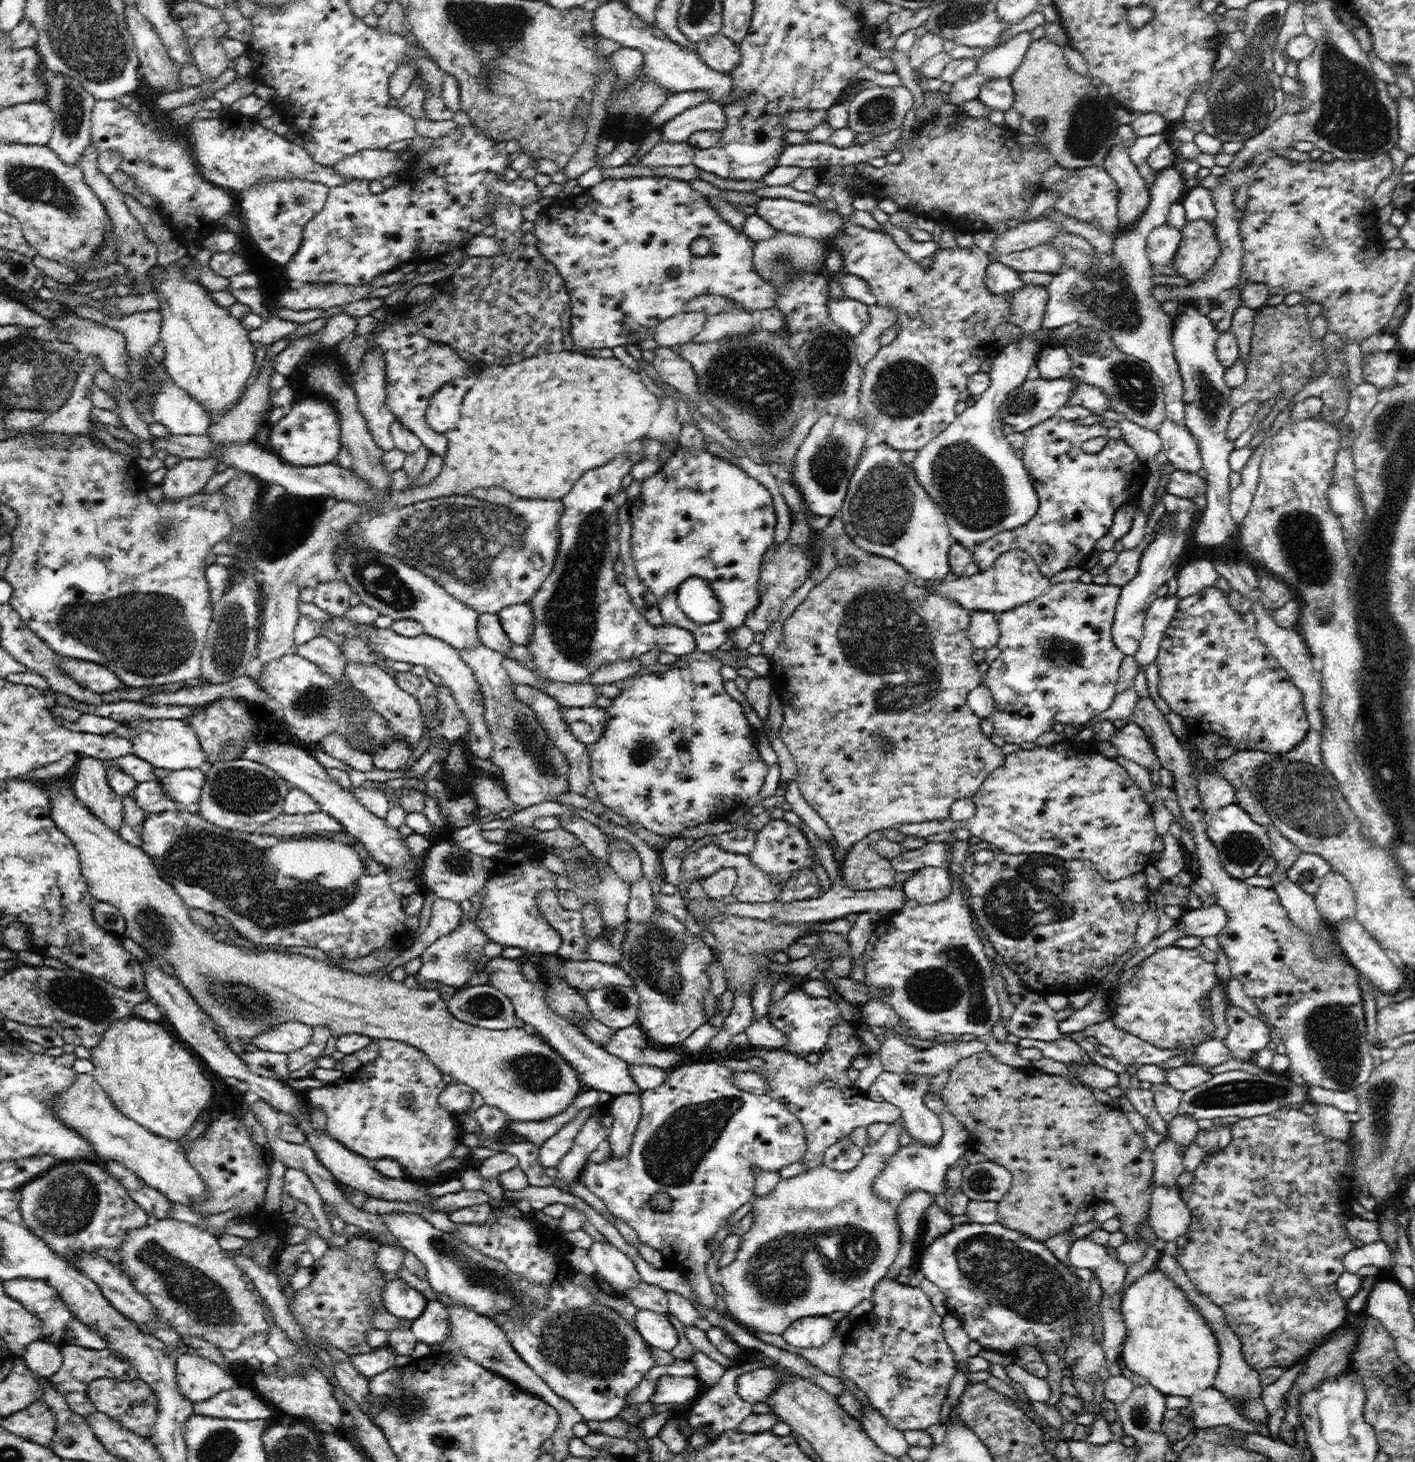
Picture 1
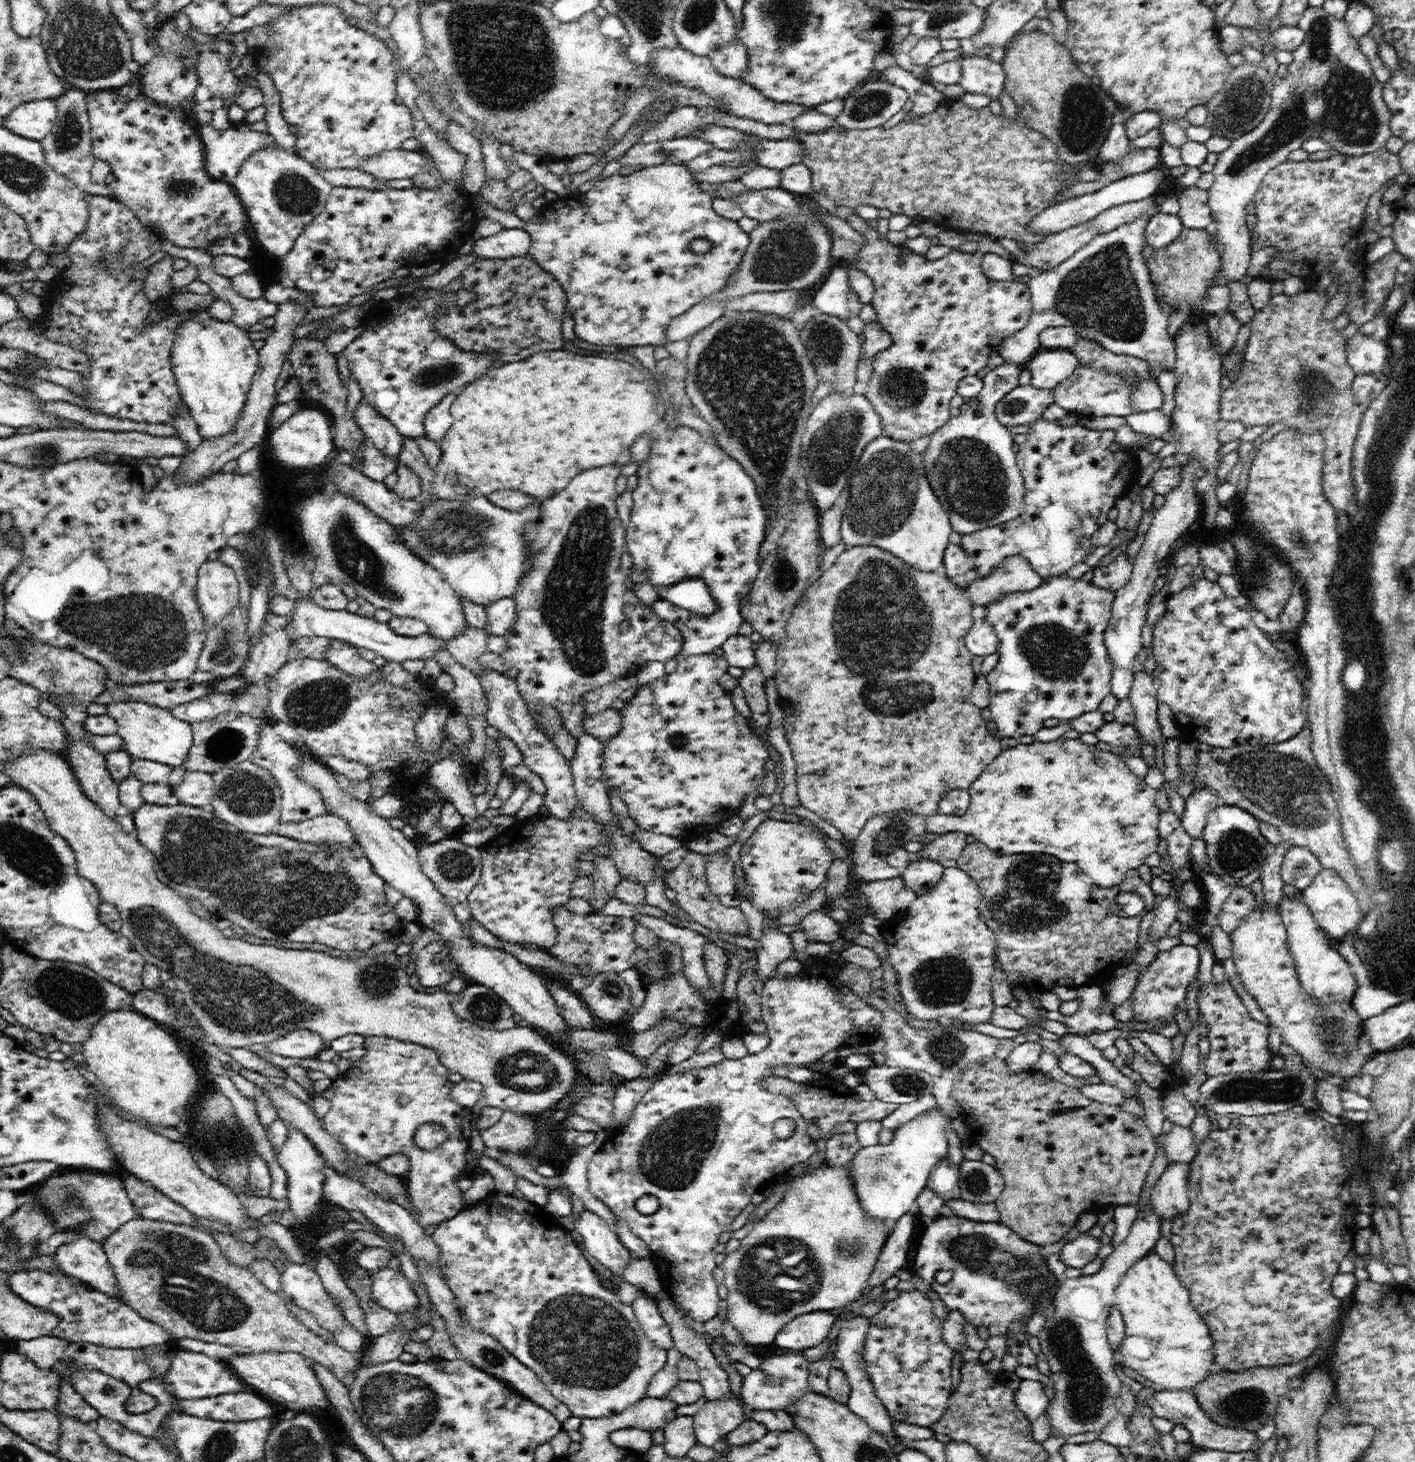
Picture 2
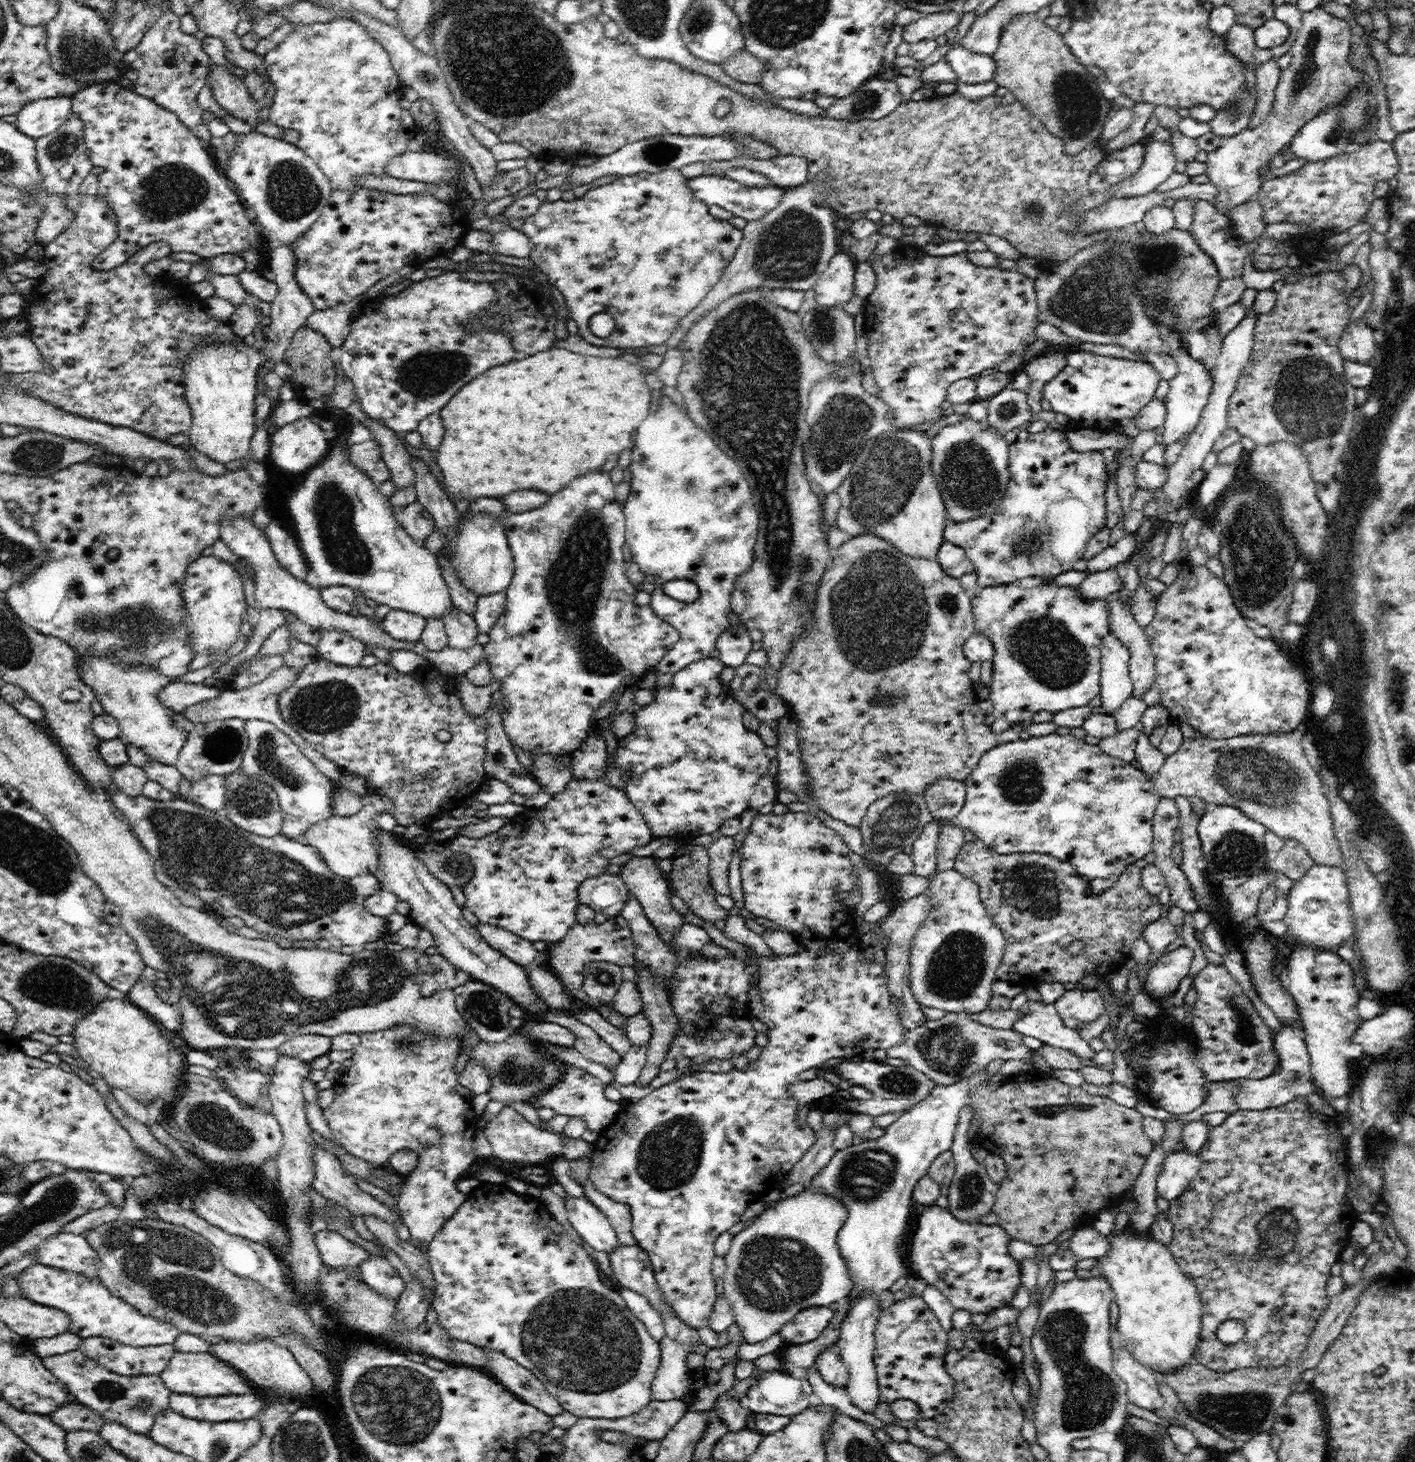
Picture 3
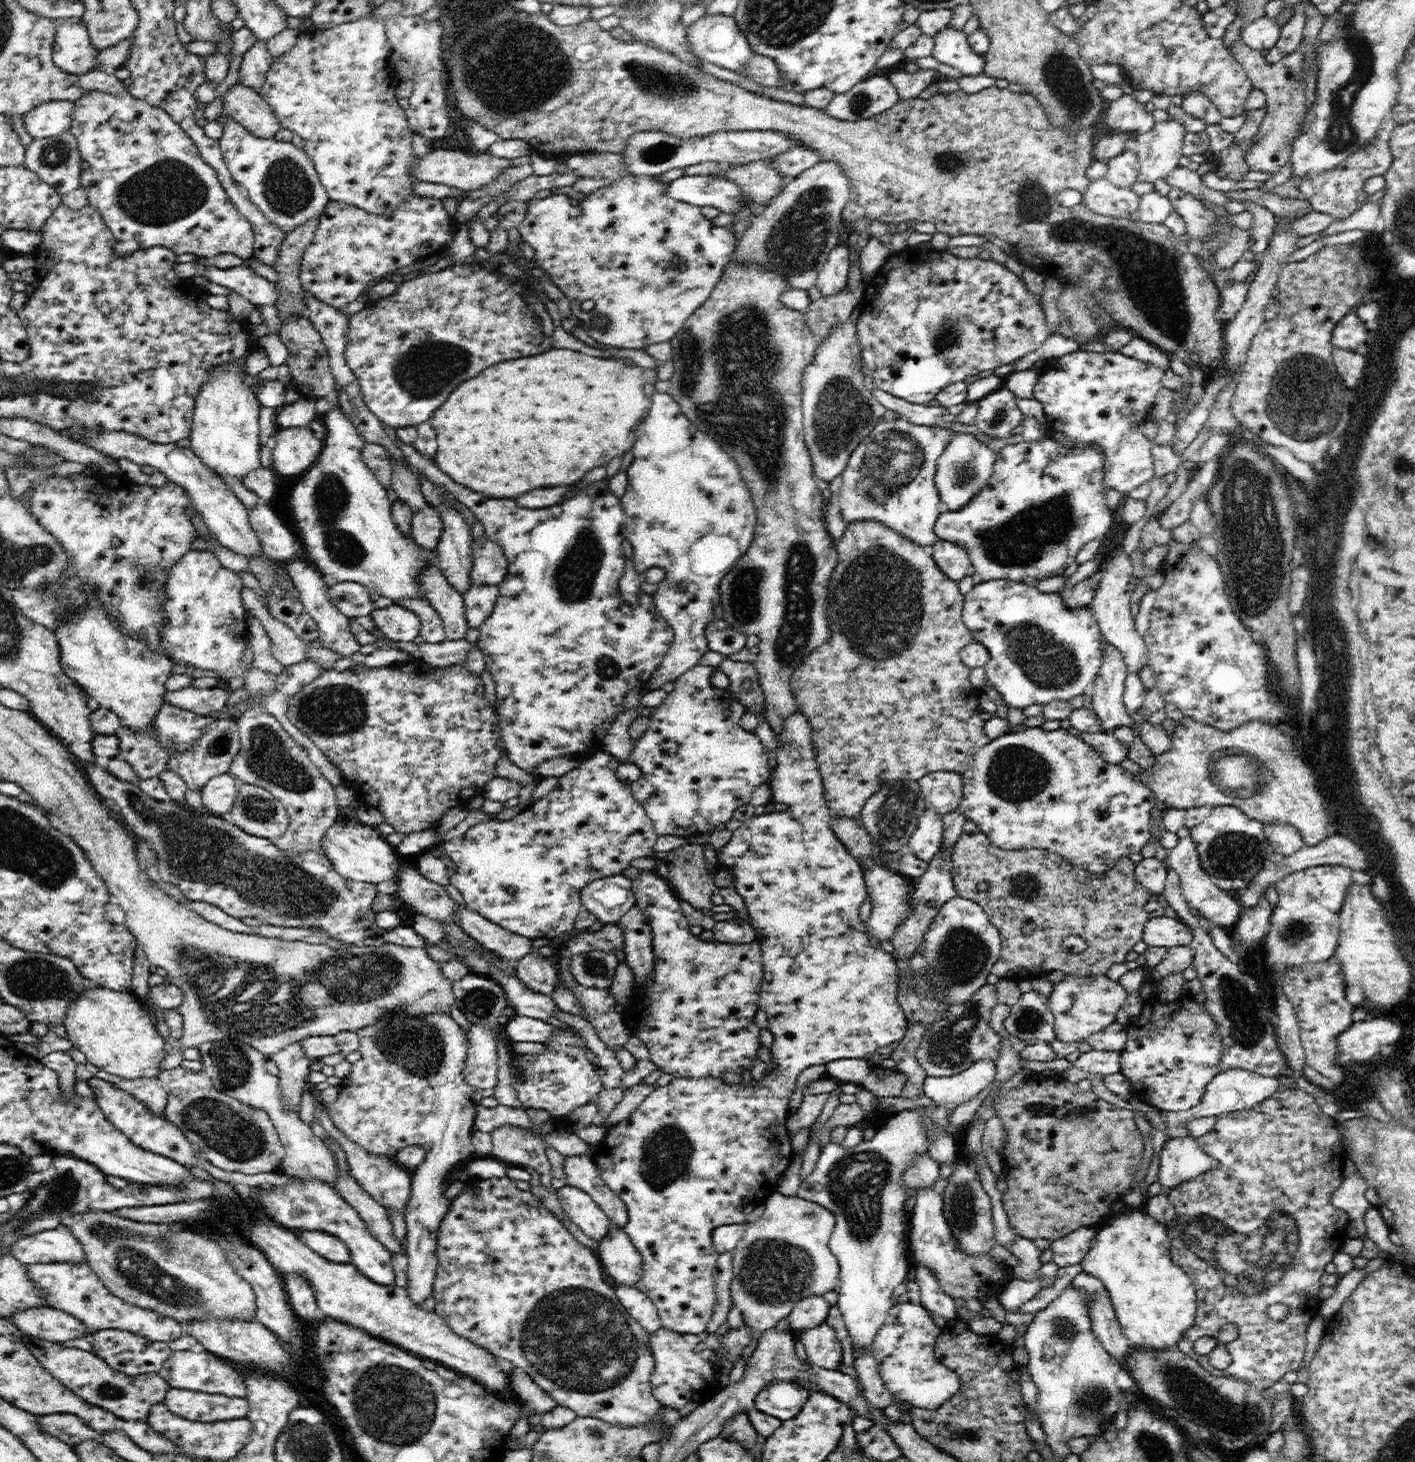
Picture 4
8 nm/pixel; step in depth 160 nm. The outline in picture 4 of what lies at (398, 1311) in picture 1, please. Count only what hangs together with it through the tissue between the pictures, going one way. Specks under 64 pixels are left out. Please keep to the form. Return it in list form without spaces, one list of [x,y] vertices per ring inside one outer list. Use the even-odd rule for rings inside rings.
[[[299,1179],[291,1185],[274,1188],[274,1190],[251,1189],[250,1194],[263,1204],[267,1216],[284,1226],[297,1231],[303,1229],[323,1231],[343,1240],[350,1249],[351,1262],[355,1264],[358,1271],[364,1274],[365,1278],[375,1282],[376,1285],[391,1288],[396,1284],[396,1272],[391,1266],[393,1254],[370,1234],[354,1207],[350,1206],[344,1197],[334,1192],[332,1187],[326,1186],[320,1181]]]

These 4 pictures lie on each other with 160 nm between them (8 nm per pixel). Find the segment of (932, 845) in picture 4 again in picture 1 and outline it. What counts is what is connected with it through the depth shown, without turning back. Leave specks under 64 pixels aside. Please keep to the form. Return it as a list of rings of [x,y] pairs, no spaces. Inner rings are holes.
[[[926,866],[902,886],[908,898],[922,905],[946,901],[952,894],[953,882],[944,867]]]

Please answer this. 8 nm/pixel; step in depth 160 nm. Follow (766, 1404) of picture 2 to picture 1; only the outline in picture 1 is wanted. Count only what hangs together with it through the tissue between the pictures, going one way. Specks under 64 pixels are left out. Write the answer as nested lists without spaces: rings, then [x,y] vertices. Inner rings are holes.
[[[766,1367],[753,1368],[748,1372],[738,1374],[736,1390],[740,1398],[754,1405],[756,1402],[765,1401],[770,1392],[776,1388],[780,1373],[776,1369]]]

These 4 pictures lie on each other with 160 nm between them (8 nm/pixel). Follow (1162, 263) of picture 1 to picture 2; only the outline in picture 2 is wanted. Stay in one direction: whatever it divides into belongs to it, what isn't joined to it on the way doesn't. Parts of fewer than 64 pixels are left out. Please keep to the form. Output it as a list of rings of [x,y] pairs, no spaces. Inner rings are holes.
[[[1158,213],[1149,223],[1145,232],[1147,244],[1154,252],[1165,249],[1181,235],[1182,219],[1176,215]]]

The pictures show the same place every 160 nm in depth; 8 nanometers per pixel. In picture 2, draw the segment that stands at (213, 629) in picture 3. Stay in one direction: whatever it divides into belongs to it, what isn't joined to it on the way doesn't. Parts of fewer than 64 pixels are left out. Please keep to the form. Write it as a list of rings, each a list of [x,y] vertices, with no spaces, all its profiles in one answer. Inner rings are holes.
[[[220,558],[206,561],[198,573],[198,600],[208,626],[220,620],[239,600],[239,584],[234,570]]]

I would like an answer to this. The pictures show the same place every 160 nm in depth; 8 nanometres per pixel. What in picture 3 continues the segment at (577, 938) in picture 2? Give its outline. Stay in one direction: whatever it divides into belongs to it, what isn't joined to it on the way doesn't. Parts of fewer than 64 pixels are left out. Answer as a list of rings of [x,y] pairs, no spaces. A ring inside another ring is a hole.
[[[610,915],[602,924],[596,924],[591,919],[587,924],[576,920],[568,933],[558,942],[548,945],[546,958],[553,967],[553,971],[564,983],[565,988],[575,997],[589,1002],[584,990],[587,968],[593,962],[608,962],[620,967],[636,966],[635,946],[631,938],[631,927],[620,915]]]

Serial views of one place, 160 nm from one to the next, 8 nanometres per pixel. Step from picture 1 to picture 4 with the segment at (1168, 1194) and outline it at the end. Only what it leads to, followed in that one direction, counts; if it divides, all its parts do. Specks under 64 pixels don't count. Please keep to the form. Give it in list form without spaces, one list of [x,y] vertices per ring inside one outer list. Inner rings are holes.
[[[1188,1136],[1172,1138],[1165,1144],[1160,1155],[1158,1181],[1164,1191],[1168,1192],[1212,1170],[1216,1164],[1216,1159],[1204,1153],[1194,1139]]]

